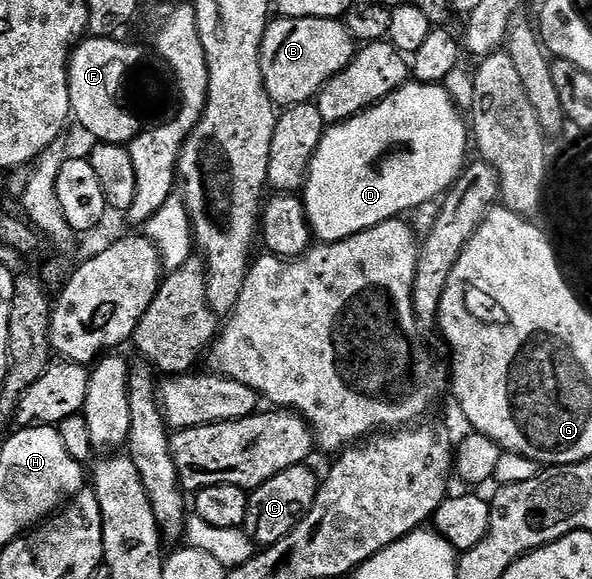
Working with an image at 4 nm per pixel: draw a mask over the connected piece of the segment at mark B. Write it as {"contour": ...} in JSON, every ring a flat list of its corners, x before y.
{"contour":[[327,18,270,19,261,43,263,82,274,105,312,101,321,87,344,70,355,55,355,41,341,20]]}

